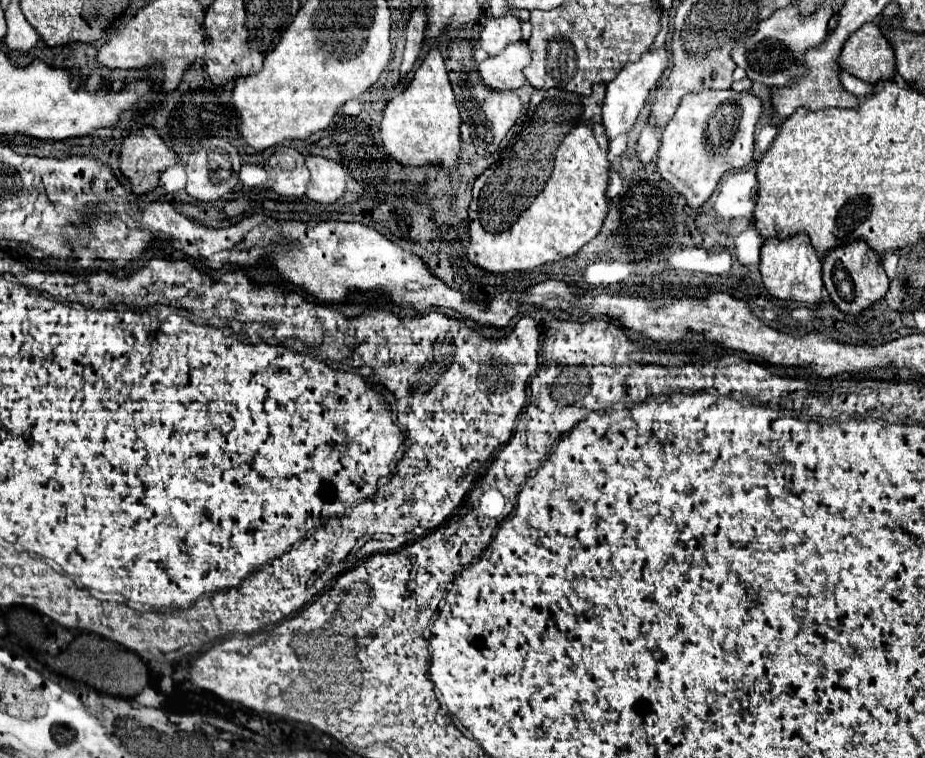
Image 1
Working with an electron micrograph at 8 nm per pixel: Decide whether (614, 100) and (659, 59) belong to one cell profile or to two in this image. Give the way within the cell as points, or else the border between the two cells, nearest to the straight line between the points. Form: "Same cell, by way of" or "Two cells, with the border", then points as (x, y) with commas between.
Same cell, by way of (637, 82)

